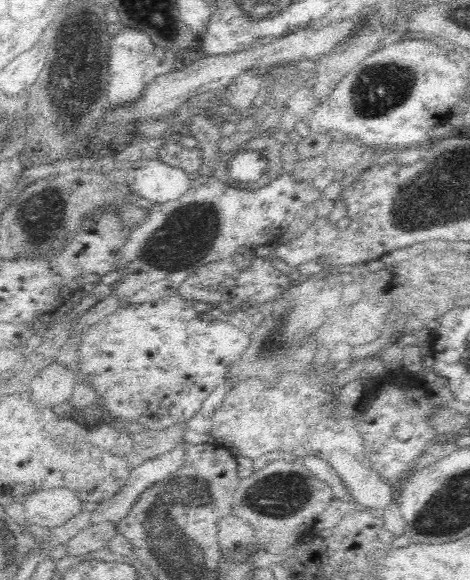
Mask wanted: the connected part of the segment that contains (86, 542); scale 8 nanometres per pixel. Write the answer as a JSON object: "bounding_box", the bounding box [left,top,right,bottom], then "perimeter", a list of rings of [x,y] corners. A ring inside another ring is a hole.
{"bounding_box":[67,522,119,557],"perimeter":[[[103,522],[92,525],[74,535],[67,544],[69,556],[78,557],[97,550],[107,551],[108,542],[119,534],[118,524]]]}

